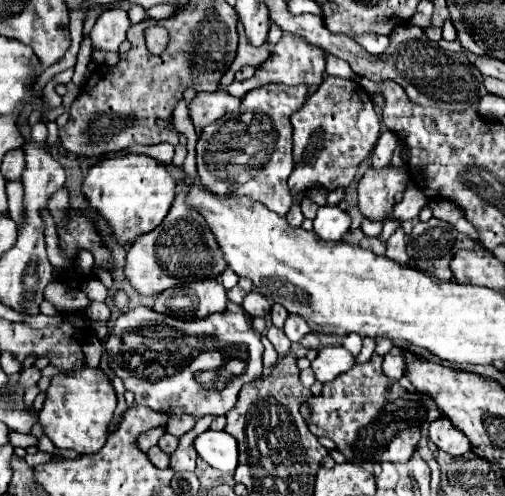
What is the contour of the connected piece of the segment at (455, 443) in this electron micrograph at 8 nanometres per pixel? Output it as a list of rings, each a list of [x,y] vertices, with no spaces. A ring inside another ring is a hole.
[[[445,416],[431,422],[429,438],[437,444],[437,448],[441,448],[441,450],[445,450],[447,454],[453,454],[453,456],[461,456],[461,454],[467,454],[471,450],[469,438],[461,430],[457,430],[451,424],[451,420],[445,418]]]

